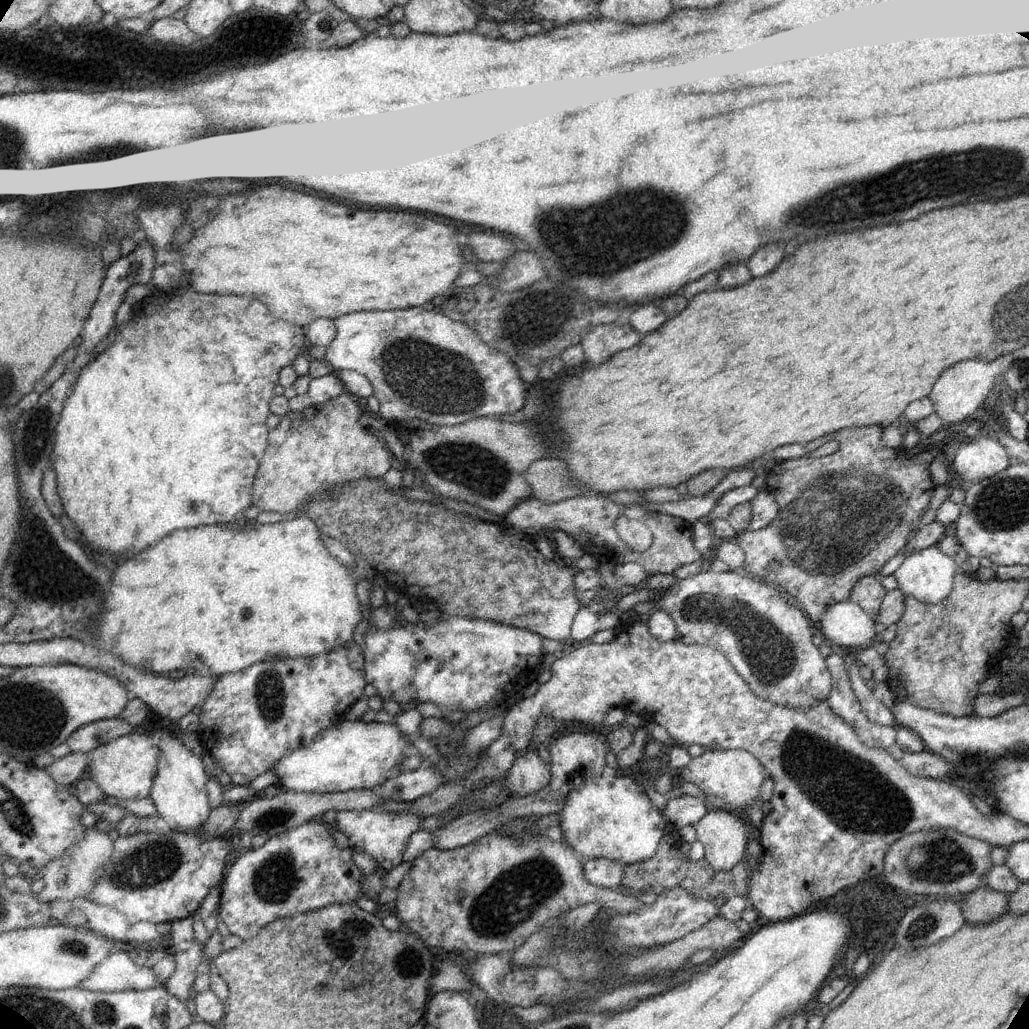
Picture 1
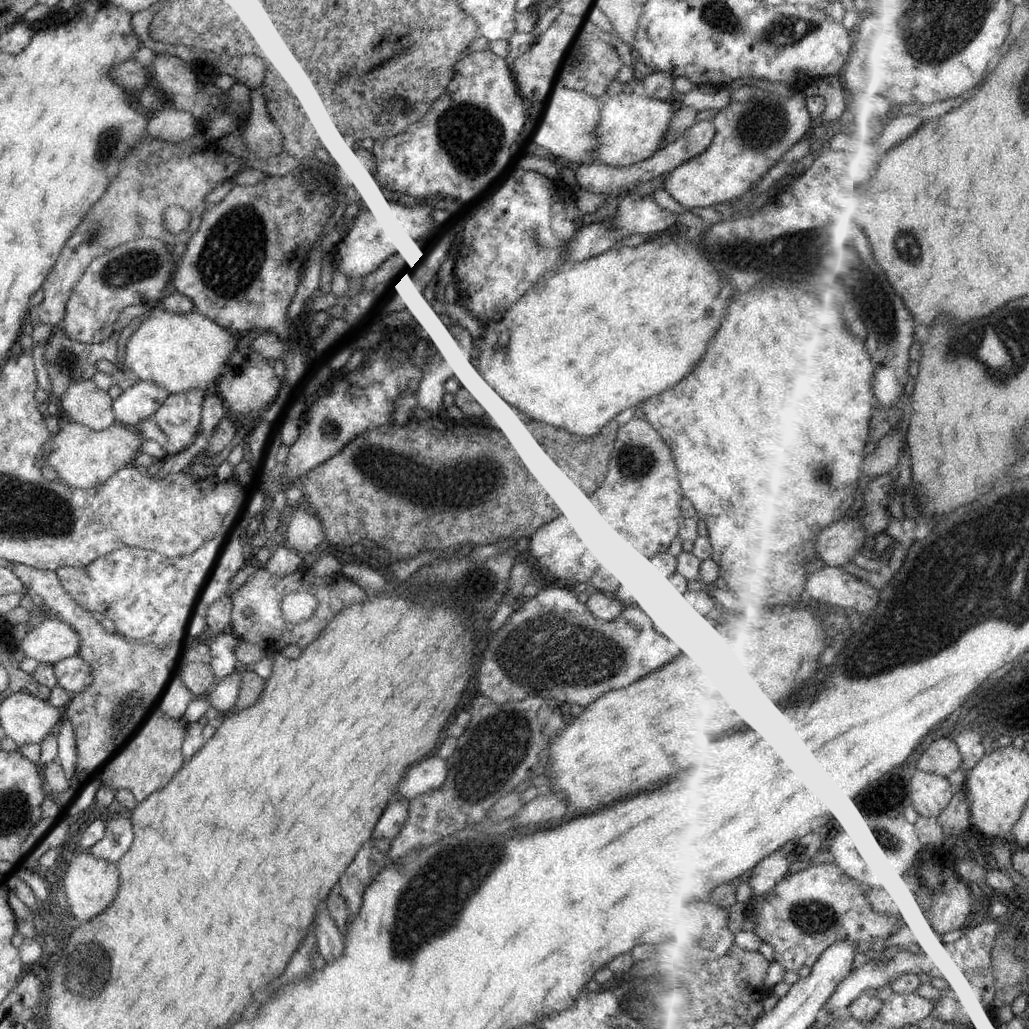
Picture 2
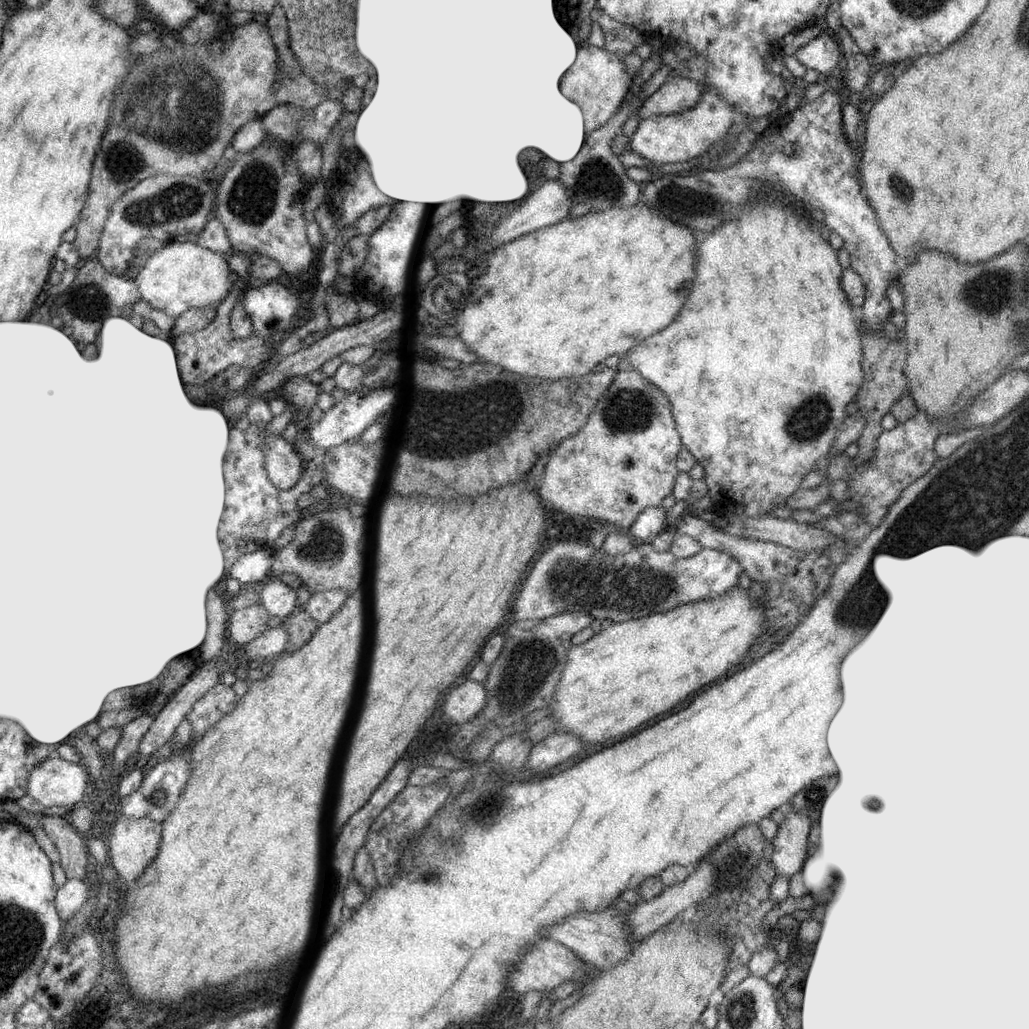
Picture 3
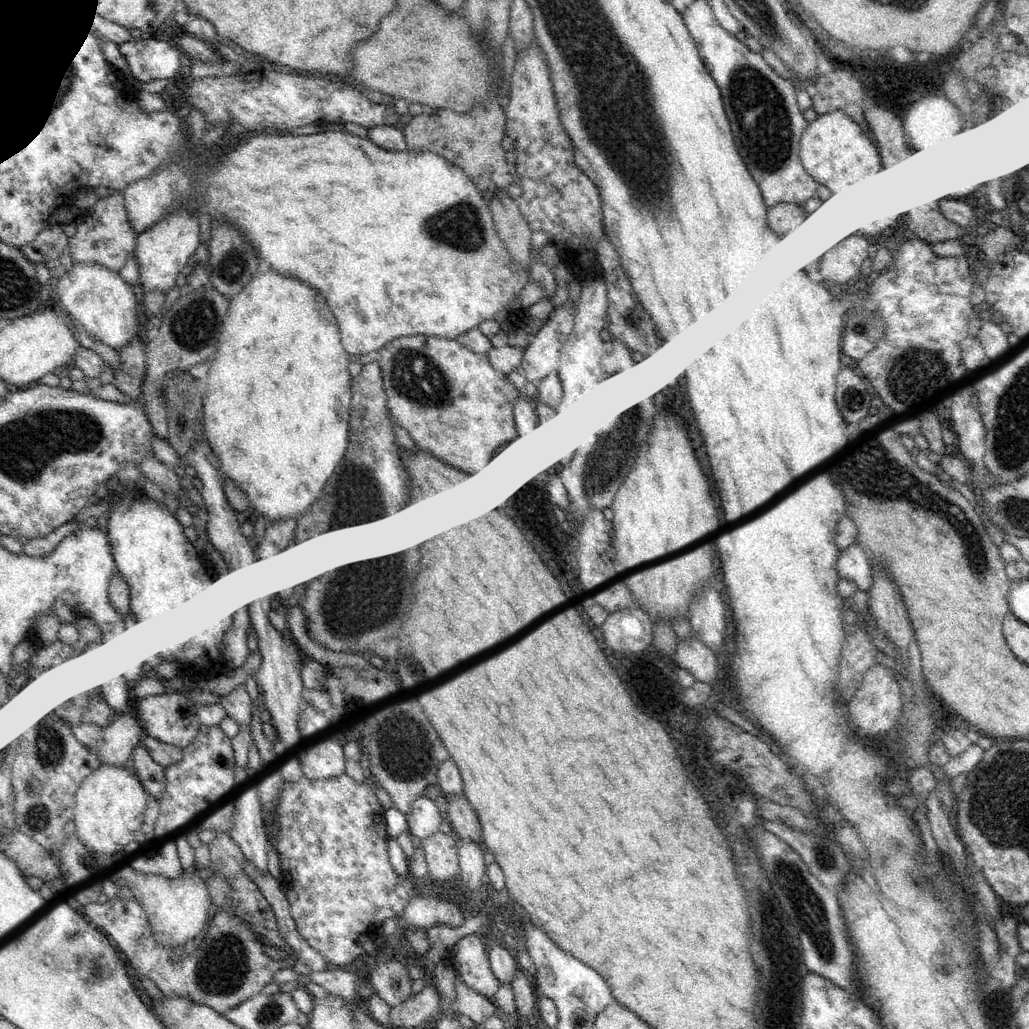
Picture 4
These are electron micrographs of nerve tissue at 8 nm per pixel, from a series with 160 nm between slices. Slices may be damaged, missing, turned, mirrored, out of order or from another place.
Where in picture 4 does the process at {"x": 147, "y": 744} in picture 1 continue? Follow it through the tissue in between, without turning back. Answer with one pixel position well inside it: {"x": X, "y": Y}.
{"x": 97, "y": 297}

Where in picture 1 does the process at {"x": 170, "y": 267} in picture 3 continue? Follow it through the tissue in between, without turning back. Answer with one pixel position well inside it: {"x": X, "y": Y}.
{"x": 612, "y": 817}

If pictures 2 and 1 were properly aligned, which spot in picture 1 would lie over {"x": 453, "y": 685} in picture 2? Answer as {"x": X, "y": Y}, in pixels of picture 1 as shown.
{"x": 531, "y": 400}

